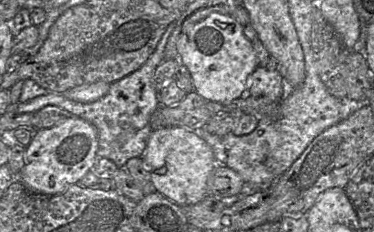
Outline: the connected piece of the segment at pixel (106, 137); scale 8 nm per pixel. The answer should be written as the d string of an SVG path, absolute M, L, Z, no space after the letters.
M176 22L168 25L156 50L136 71L110 84L108 93L97 101L82 103L64 96L63 93L49 92L24 103L18 103L17 113L36 113L48 105L55 105L92 123L98 131L98 157L112 160L121 168L133 157L142 157L152 131L150 118L161 106L159 93L153 87L153 74L157 66L165 59L165 47L176 27Z

